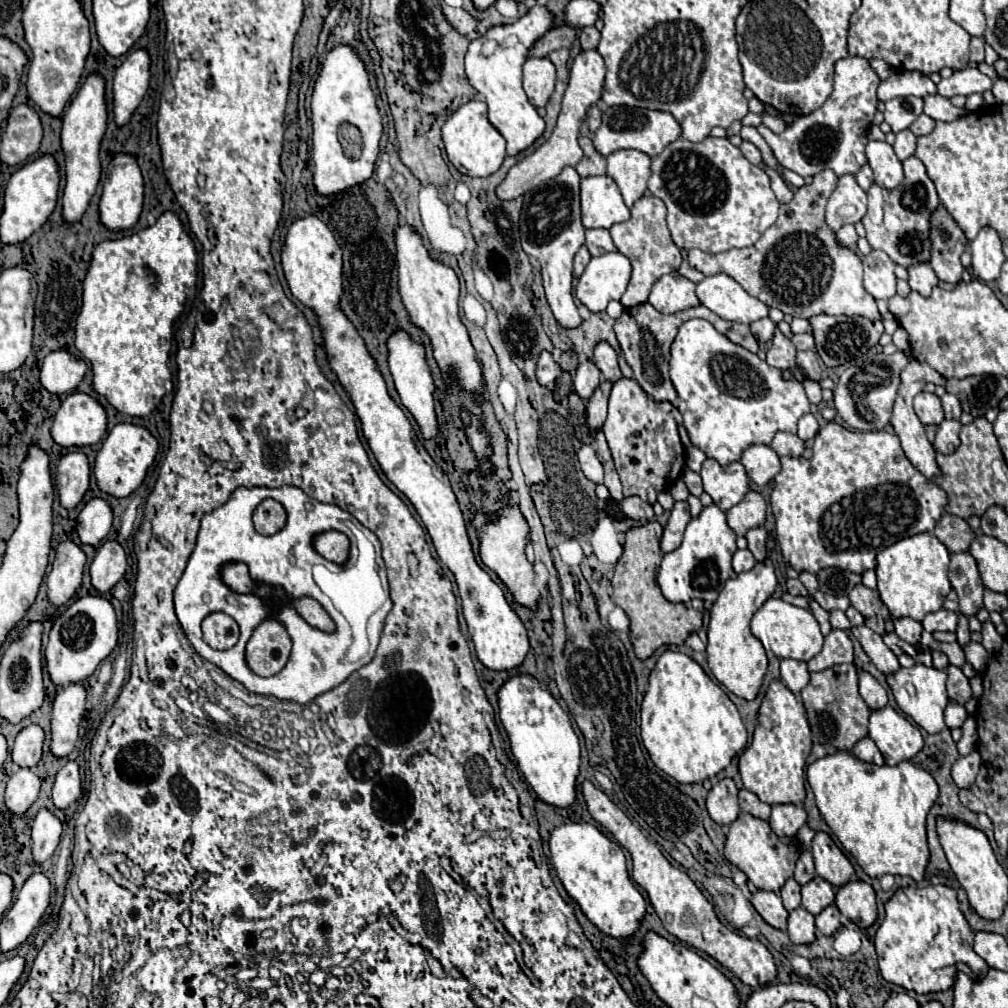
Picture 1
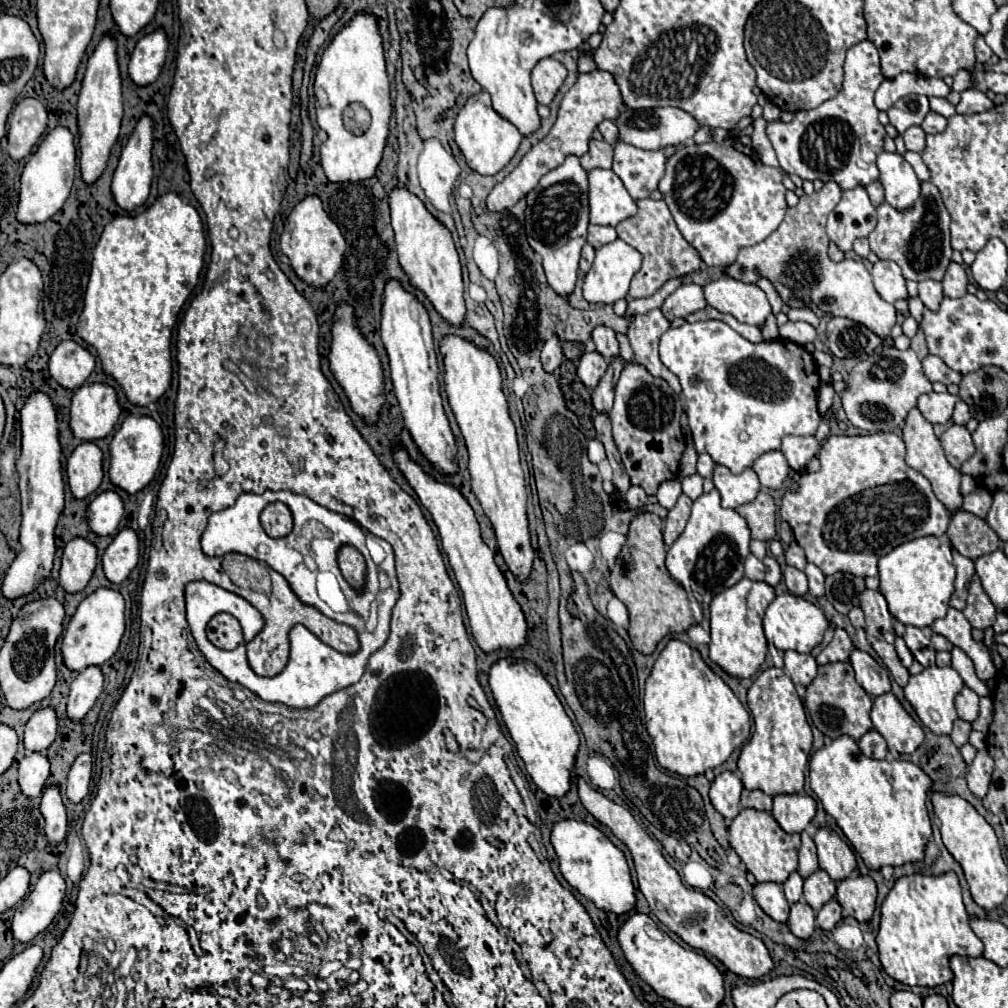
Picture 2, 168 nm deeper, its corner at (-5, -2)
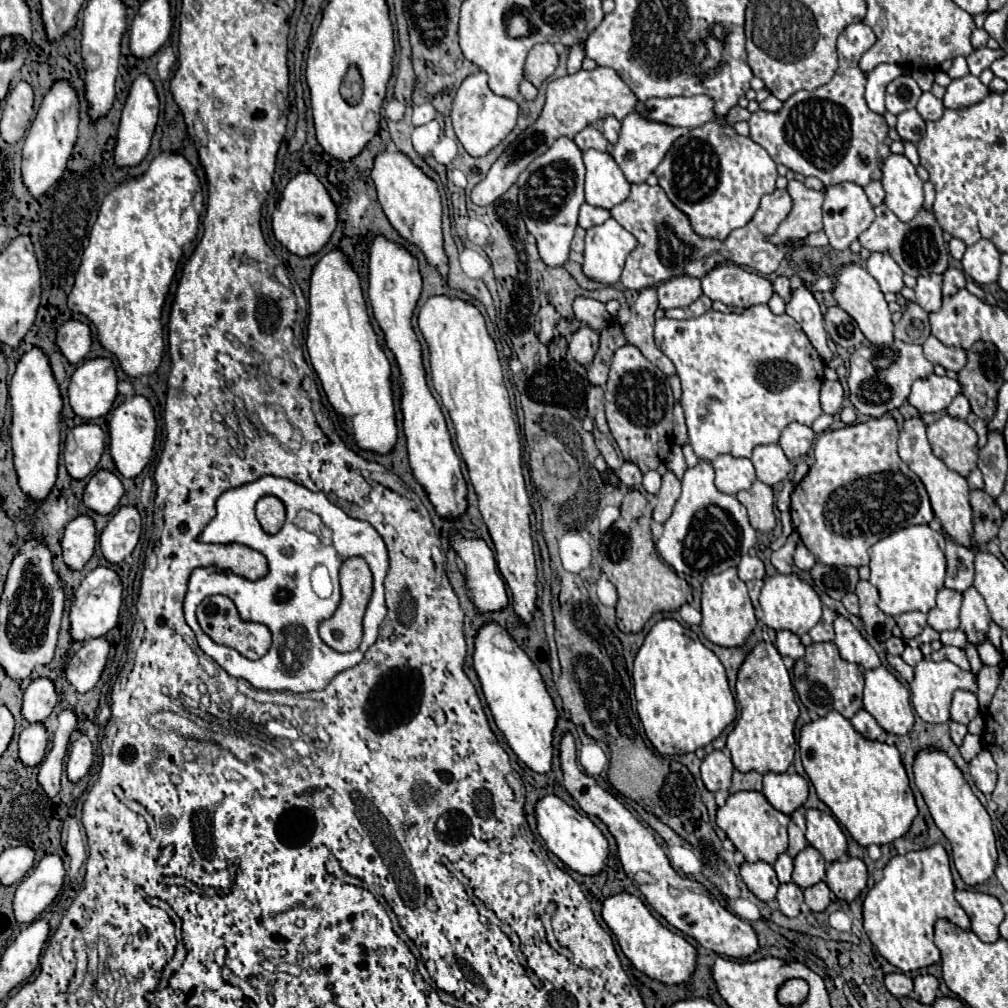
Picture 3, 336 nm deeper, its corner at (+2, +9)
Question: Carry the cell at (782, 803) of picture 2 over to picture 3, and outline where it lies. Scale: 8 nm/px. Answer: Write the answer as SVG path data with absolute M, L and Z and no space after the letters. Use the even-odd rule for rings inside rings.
M766 773L762 795L784 815L792 815L808 799L808 783L798 773Z

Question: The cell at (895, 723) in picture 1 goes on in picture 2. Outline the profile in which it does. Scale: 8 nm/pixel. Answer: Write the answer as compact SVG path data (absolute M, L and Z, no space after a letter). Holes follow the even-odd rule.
M893 692L873 698L873 728L887 740L891 752L911 754L923 744L923 728L901 706Z

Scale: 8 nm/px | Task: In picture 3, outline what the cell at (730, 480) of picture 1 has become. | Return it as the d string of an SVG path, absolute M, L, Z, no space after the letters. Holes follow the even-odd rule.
M718 455L710 463L716 471L716 489L720 493L736 495L742 489L748 489L756 475L754 475L754 465L750 459L734 459L730 455Z

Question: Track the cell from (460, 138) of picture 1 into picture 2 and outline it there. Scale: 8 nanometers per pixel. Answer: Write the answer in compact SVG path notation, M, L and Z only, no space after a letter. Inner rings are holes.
M483 90L471 96L455 120L455 142L465 154L467 164L479 174L497 174L515 156L521 144L521 132L503 116L499 116L491 106L491 96Z

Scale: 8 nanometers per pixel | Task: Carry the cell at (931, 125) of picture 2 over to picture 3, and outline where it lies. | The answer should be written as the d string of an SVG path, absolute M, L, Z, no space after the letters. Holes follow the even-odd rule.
M922 93L916 111L920 113L920 117L924 121L938 121L942 117L944 111L944 103L940 99L936 99L932 93Z

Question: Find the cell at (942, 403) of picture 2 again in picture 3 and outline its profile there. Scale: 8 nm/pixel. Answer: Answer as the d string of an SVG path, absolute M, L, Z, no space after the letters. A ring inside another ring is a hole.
M928 375L918 379L912 385L908 403L914 405L920 413L940 413L944 411L950 401L960 393L960 383L956 379Z

